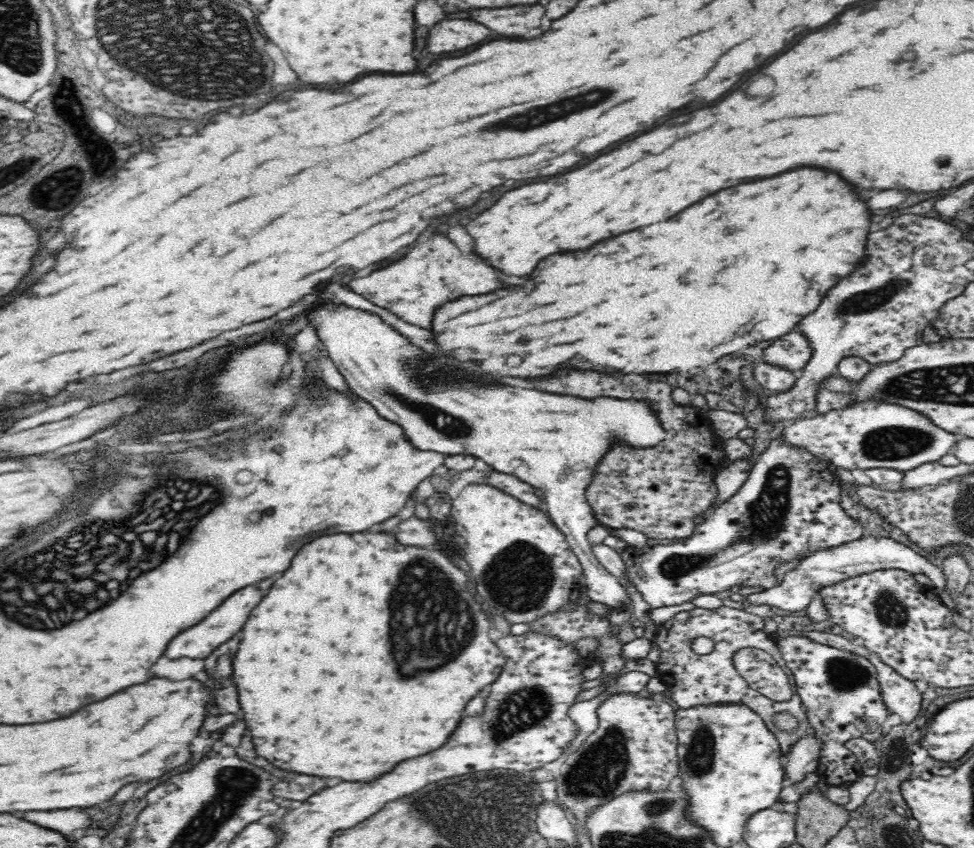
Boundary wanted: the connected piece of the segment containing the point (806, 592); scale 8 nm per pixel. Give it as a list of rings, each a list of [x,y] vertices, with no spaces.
[[[865,534],[862,540],[854,540],[854,542],[836,546],[832,550],[814,552],[812,556],[804,558],[795,568],[786,572],[780,583],[772,588],[743,596],[743,599],[750,605],[768,605],[794,614],[805,610],[814,600],[813,598],[818,596],[821,588],[883,570],[902,570],[912,575],[924,574],[930,578],[932,587],[942,589],[942,586],[946,584],[946,579],[941,568],[934,566],[922,553],[915,551],[914,548],[899,544],[894,540],[884,537],[875,538]]]

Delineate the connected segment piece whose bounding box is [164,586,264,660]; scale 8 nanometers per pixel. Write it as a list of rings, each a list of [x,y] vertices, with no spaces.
[[[248,586],[248,588],[242,588],[242,590],[234,592],[234,596],[230,596],[224,604],[220,604],[214,612],[210,612],[210,616],[206,616],[200,624],[196,624],[194,628],[188,628],[186,632],[182,632],[174,640],[170,640],[164,656],[172,658],[172,660],[178,660],[178,658],[184,658],[184,656],[194,658],[194,660],[196,658],[208,658],[210,652],[214,652],[220,644],[230,640],[238,630],[242,630],[242,626],[248,620],[252,608],[258,606],[262,596],[264,596],[264,592],[254,588],[254,586]]]

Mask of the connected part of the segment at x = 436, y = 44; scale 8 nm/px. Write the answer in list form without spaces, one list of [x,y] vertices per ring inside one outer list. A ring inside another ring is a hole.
[[[442,20],[428,36],[428,50],[432,54],[462,50],[478,44],[490,36],[490,30],[472,20]]]

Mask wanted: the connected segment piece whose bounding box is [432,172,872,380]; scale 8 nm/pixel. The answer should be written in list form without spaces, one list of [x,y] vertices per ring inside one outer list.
[[[784,172],[782,176],[772,176],[766,180],[750,182],[750,184],[738,184],[734,188],[726,188],[722,192],[716,192],[698,204],[692,204],[686,208],[686,212],[680,212],[668,222],[652,224],[642,230],[624,232],[616,238],[610,238],[606,242],[600,242],[586,252],[576,254],[558,254],[542,260],[538,268],[532,272],[532,276],[526,280],[520,288],[500,290],[486,296],[464,296],[456,302],[446,304],[440,308],[434,316],[432,334],[434,340],[442,348],[442,356],[437,358],[439,364],[453,366],[460,372],[488,372],[492,378],[506,378],[506,372],[510,370],[512,376],[530,378],[530,376],[546,376],[550,372],[556,372],[558,366],[576,366],[586,370],[598,370],[598,372],[622,372],[622,374],[644,374],[644,372],[682,372],[692,370],[696,366],[704,366],[708,358],[718,360],[720,356],[728,354],[730,350],[740,350],[754,346],[764,340],[780,338],[784,334],[795,331],[800,320],[804,316],[814,312],[822,304],[822,298],[828,294],[828,290],[838,284],[844,276],[850,276],[855,268],[863,261],[867,253],[867,238],[870,230],[870,210],[866,206],[866,200],[858,198],[858,192],[846,184],[838,174],[834,172]]]

